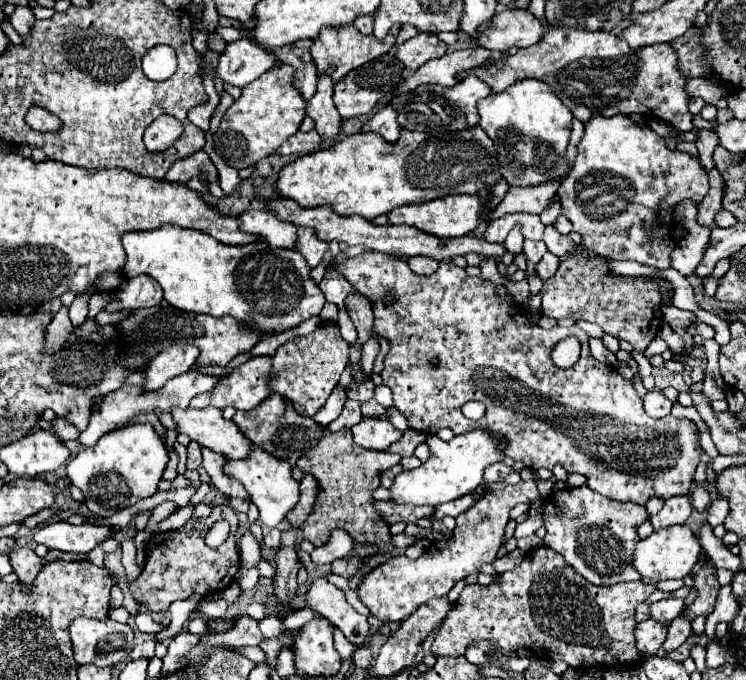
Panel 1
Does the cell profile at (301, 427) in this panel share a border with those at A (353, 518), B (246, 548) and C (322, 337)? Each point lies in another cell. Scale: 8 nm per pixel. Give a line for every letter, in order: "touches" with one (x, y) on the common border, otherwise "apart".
A: touches (312, 447)
B: apart
C: touches (293, 404)

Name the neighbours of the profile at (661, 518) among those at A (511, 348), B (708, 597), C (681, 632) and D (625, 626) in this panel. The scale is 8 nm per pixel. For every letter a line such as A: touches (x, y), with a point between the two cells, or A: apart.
A: touches (676, 495)
B: apart
C: apart
D: apart

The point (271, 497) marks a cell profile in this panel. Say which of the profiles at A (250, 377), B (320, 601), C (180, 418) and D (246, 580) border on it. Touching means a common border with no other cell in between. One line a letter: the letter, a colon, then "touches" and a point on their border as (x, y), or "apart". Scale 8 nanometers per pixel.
A: apart
B: apart
C: touches (240, 458)
D: apart

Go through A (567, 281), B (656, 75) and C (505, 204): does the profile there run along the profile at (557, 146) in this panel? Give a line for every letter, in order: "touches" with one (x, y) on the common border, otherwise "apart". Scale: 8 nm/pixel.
A: apart
B: touches (547, 85)
C: touches (535, 185)

